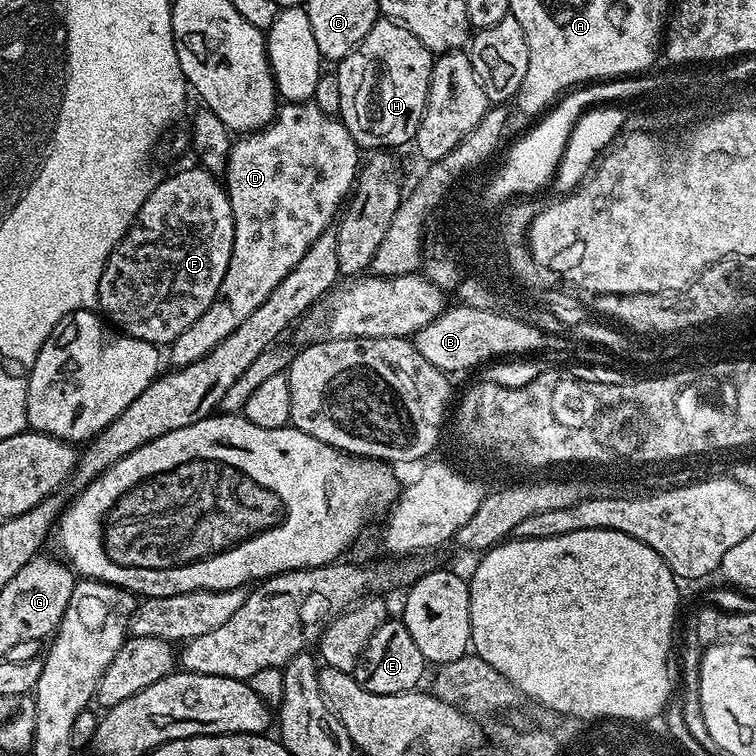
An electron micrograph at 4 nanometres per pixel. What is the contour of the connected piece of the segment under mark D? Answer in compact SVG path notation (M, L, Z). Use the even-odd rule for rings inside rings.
M314 102L281 103L275 120L256 132L241 135L231 145L226 171L226 191L234 224L230 262L209 308L170 345L171 363L175 367L185 368L190 362L198 362L198 358L214 350L222 338L230 338L230 334L234 334L234 330L238 330L238 326L242 326L242 322L246 322L246 318L250 318L250 314L254 314L254 310L258 310L258 306L270 298L278 282L282 282L282 278L286 278L286 274L290 274L290 270L302 262L302 254L310 250L319 236L329 231L328 223L332 224L337 219L338 209L353 191L361 164L361 149L354 142L344 121L326 114Z

